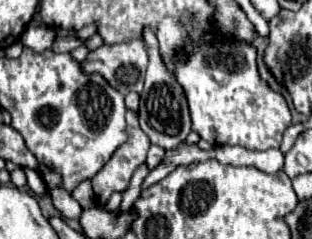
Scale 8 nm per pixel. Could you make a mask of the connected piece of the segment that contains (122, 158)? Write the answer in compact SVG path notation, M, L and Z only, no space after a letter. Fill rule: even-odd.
M126 111L126 133L128 133L126 143L122 143L114 151L108 163L92 179L94 197L96 197L98 207L106 207L114 191L124 191L136 167L140 167L146 161L150 139L140 129L138 115L134 111Z

